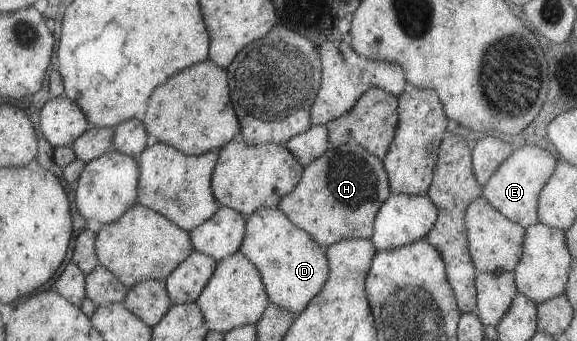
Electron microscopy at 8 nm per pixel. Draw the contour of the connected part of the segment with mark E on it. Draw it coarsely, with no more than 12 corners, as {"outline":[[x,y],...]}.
{"outline":[[514,148],[482,187],[482,197],[526,229],[538,222],[539,191],[556,158]]}

